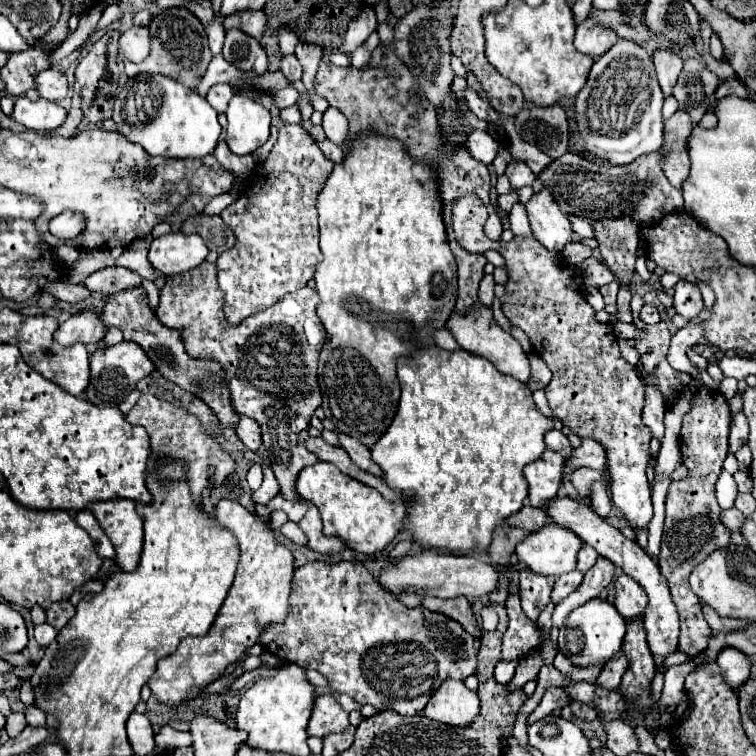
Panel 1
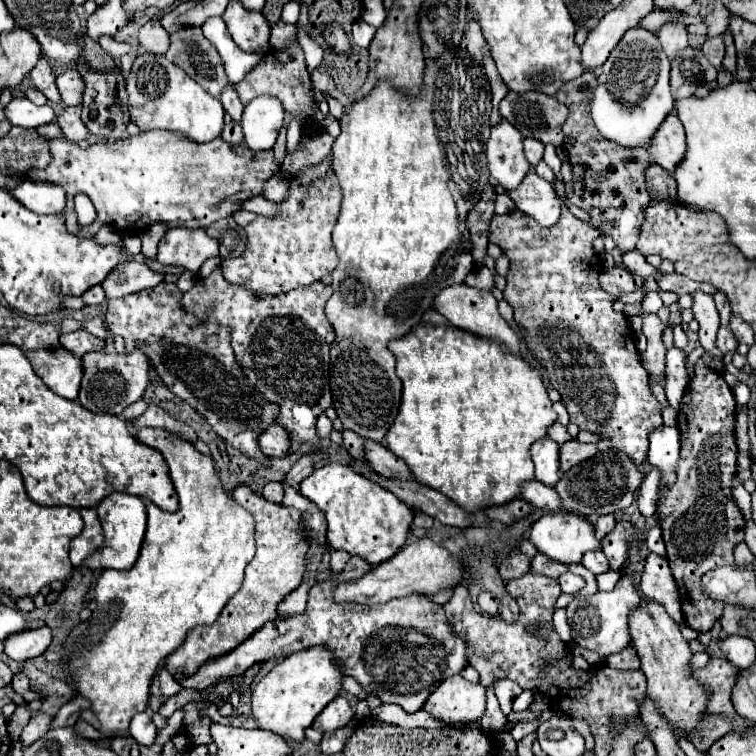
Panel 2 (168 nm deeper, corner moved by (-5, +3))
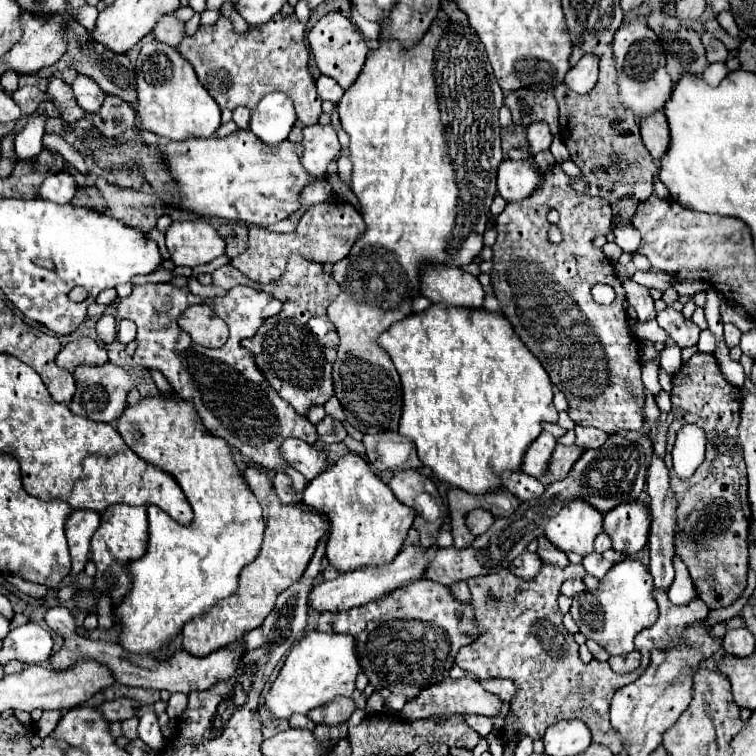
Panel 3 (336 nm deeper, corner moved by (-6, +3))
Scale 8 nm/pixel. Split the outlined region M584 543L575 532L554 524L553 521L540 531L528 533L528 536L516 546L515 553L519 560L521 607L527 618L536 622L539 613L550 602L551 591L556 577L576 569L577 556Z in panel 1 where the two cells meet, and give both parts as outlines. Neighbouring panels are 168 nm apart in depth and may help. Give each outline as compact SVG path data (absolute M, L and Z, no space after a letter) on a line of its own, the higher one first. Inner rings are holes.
M550 521L540 531L528 533L528 536L517 544L515 553L519 564L526 565L530 571L543 576L559 577L576 569L578 552L583 546L583 540L575 532Z
M521 564L520 570L520 595L521 607L527 618L536 622L539 613L550 602L551 591L555 585L556 576L543 576L530 571L526 565Z

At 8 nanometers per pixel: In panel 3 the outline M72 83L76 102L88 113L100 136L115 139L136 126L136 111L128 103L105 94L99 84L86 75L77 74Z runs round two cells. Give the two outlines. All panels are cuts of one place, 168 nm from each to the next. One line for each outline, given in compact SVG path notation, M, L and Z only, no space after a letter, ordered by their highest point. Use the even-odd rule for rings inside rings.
M77 74L72 83L73 93L76 102L85 110L88 115L96 113L101 109L103 100L106 97L99 84L86 75Z
M106 94L101 109L89 115L93 127L100 136L115 139L122 136L127 129L136 126L136 111L128 103L115 96Z

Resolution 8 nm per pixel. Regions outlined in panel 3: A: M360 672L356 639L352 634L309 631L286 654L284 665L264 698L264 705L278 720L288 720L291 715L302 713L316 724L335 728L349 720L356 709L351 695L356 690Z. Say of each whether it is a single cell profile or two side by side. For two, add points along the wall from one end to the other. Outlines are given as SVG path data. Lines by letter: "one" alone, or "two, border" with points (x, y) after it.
A: two, border (350, 698), (341, 695), (335, 696), (323, 704), (314, 706), (305, 714)

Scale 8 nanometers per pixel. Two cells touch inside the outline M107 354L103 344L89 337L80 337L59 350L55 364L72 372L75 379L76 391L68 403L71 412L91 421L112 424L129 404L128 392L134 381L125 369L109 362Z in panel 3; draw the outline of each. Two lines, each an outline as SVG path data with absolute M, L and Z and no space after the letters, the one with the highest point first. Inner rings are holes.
M80 337L59 350L55 364L69 372L74 372L74 368L78 368L79 365L97 368L108 362L107 354L103 344L89 337Z
M105 362L97 368L79 365L78 368L74 368L72 375L75 379L76 391L71 402L68 403L68 407L75 415L99 423L112 424L129 404L127 401L128 392L134 386L134 381L125 369L113 362Z

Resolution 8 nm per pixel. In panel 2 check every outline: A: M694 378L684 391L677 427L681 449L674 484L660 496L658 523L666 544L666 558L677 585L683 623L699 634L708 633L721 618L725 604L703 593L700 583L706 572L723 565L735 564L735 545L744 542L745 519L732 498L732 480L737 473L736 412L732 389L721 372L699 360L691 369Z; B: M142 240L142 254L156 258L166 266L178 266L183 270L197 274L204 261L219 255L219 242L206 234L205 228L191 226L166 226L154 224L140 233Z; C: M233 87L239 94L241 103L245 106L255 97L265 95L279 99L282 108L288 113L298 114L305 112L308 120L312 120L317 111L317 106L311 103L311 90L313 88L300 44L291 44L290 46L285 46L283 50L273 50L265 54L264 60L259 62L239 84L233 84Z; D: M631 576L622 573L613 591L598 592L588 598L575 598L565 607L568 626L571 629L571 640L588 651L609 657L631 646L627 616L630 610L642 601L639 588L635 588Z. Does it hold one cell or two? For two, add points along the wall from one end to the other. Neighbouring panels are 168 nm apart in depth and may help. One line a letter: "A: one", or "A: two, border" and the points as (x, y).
A: one
B: two, border (169, 227), (159, 239), (155, 257)
C: one
D: one

